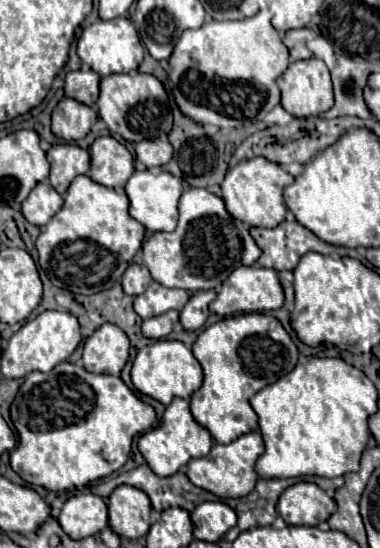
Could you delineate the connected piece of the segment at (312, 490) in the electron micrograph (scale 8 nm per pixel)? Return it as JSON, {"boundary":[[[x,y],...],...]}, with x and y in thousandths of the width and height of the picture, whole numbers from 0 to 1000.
{"boundary":[[[779,881],[758,889],[726,922],[758,958],[837,958],[884,932],[884,914],[826,881]]]}

